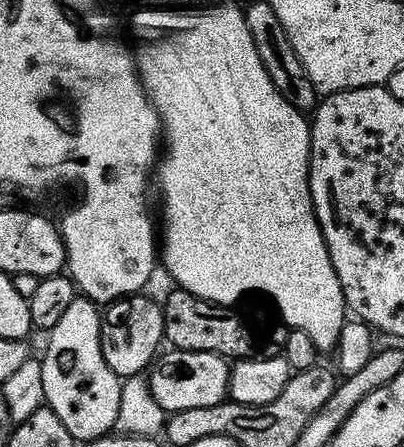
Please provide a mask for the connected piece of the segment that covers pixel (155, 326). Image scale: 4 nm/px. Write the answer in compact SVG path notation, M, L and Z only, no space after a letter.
M147 293L128 295L106 304L101 311L99 328L101 357L105 357L105 365L109 365L109 369L120 377L143 375L165 343L163 308L158 302L154 303Z

